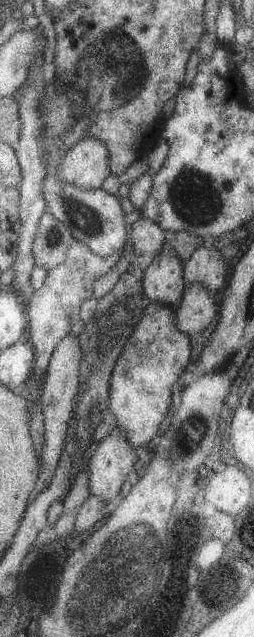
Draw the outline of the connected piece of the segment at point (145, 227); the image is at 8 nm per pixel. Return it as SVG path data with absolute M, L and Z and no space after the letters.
M136 219L130 229L130 247L134 251L134 255L138 255L140 259L142 257L154 257L162 247L164 247L164 241L166 241L166 231L160 229L154 221L150 219Z

